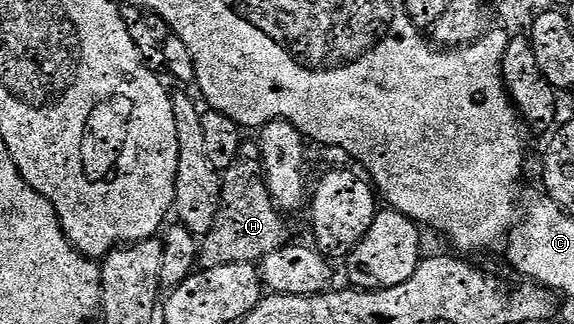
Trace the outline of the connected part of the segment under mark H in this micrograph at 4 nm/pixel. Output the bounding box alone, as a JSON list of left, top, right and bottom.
[199,157,290,267]

